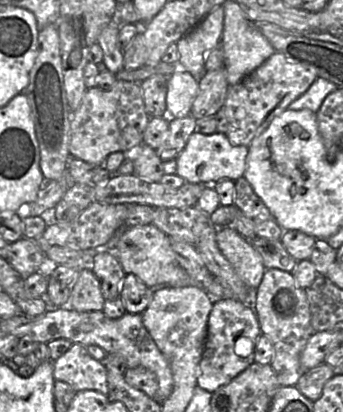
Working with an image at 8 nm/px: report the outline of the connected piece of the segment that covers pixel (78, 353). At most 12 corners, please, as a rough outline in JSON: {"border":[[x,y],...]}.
{"border":[[72,343],[53,376],[75,391],[108,395],[107,368]]}

